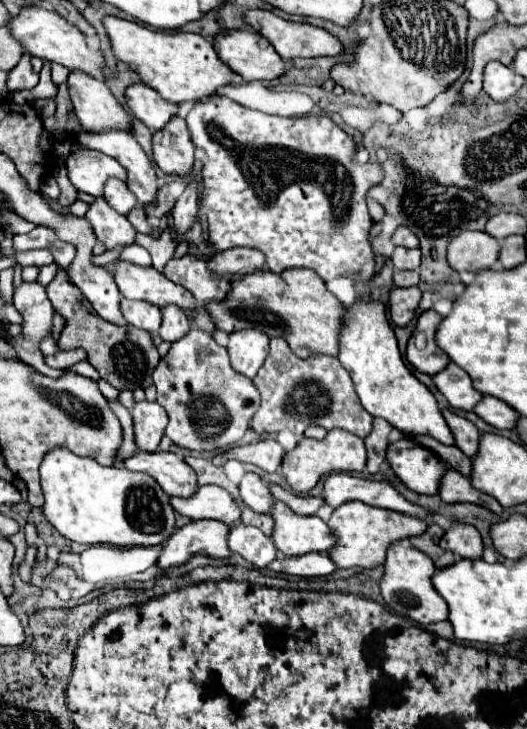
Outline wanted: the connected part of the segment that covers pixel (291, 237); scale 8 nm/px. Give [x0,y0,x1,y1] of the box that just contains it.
[187,97,383,283]

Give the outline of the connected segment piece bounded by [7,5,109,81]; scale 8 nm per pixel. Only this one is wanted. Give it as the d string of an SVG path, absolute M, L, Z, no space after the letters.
M33 5L33 7L25 7L21 11L21 15L11 17L11 21L7 25L11 27L13 37L17 41L21 41L25 51L29 51L31 55L37 55L41 59L59 63L59 65L67 67L71 73L73 71L81 71L81 73L87 73L87 75L91 75L95 79L103 79L103 81L109 77L103 53L101 51L91 51L87 47L85 35L75 25L67 23L61 15Z

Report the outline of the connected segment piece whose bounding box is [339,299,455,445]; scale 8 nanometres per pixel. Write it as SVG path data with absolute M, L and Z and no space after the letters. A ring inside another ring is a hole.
M357 299L353 307L347 309L345 327L339 339L339 361L349 371L359 403L371 417L385 419L391 427L401 431L403 437L429 435L443 445L455 445L453 433L445 423L433 393L405 367L381 303Z

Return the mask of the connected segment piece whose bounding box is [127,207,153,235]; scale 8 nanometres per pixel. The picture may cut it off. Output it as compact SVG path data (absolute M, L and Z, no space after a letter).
M135 207L129 215L127 215L127 219L129 219L129 223L139 231L139 233L145 233L145 235L151 235L151 227L149 227L149 223L147 223L147 215L145 215L145 211L141 209L141 207Z

